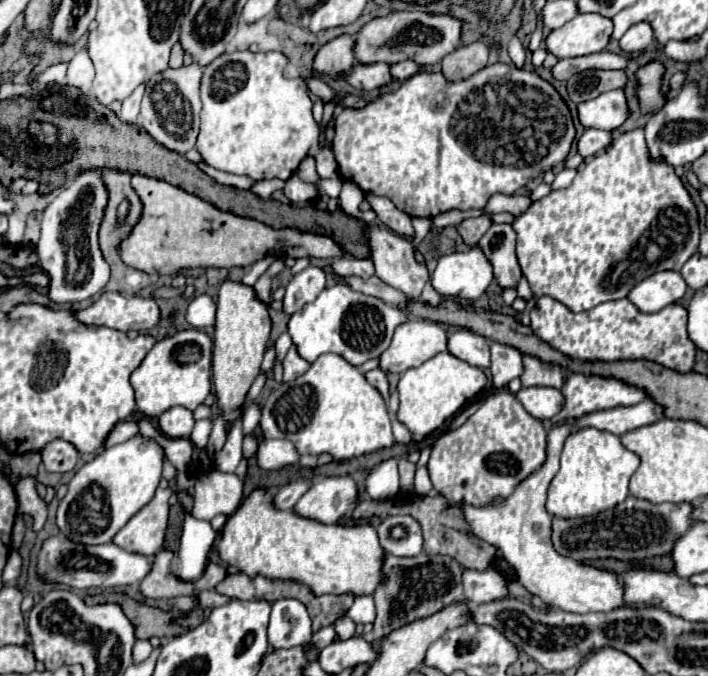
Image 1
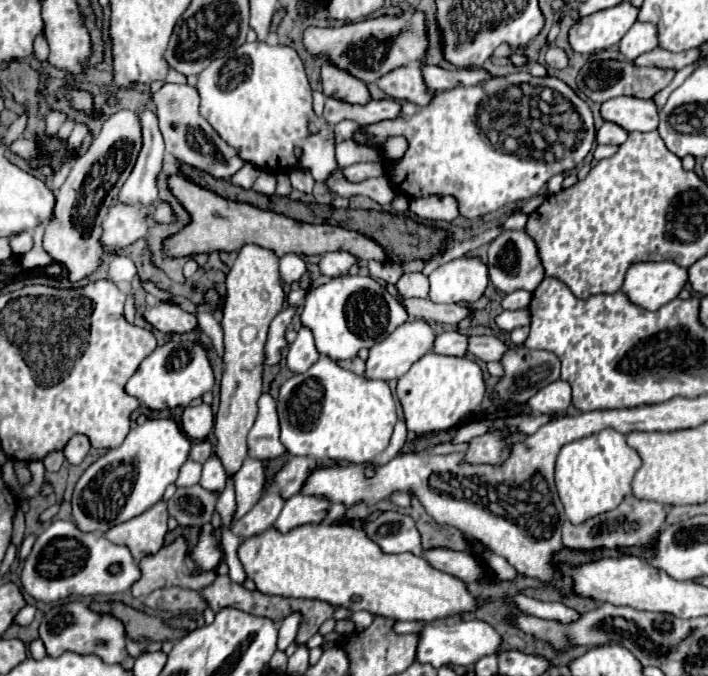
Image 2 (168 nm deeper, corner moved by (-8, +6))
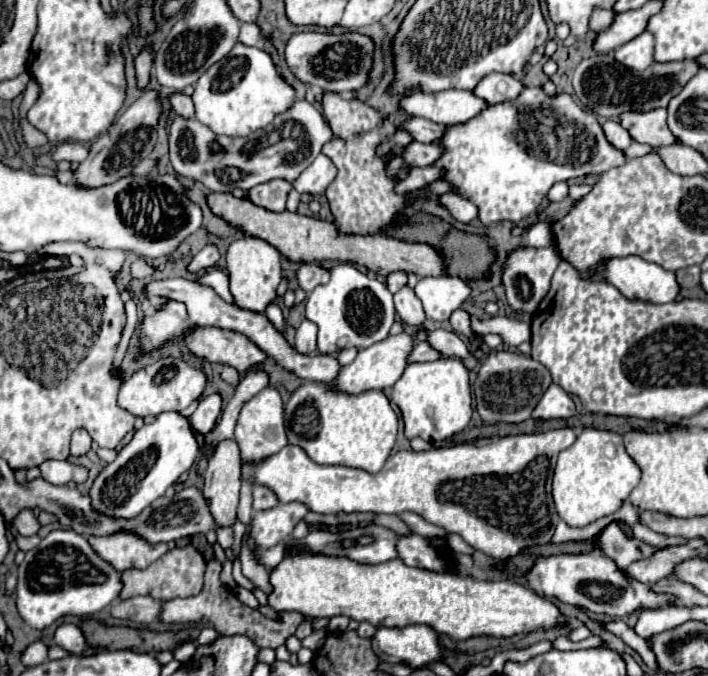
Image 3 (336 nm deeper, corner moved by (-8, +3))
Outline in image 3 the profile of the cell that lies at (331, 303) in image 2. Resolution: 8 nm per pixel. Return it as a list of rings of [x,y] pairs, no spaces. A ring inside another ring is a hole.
[[[336,264],[330,268],[330,280],[308,294],[306,318],[318,324],[320,354],[334,354],[350,346],[368,348],[384,340],[394,324],[396,310],[386,284],[376,278],[368,278],[354,264]]]

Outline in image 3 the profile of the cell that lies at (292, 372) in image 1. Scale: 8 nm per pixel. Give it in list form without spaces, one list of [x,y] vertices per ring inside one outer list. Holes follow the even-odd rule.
[[[302,320],[300,328],[296,330],[296,342],[294,342],[294,348],[300,352],[300,354],[312,354],[316,352],[316,324],[310,322],[310,320]]]

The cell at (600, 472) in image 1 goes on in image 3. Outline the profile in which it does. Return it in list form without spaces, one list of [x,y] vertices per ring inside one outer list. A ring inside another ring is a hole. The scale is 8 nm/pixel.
[[[584,428],[576,442],[558,454],[558,464],[552,480],[552,498],[558,516],[568,526],[588,526],[590,522],[614,514],[640,482],[640,470],[626,454],[616,432]]]

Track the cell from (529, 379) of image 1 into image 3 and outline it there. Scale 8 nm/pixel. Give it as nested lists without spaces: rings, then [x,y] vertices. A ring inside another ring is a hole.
[[[494,350],[482,360],[476,380],[472,384],[476,412],[486,424],[524,422],[530,418],[532,410],[536,408],[536,402],[540,402],[544,390],[548,390],[550,384],[552,384],[552,378],[540,362],[520,352],[502,352],[502,350],[496,352]]]

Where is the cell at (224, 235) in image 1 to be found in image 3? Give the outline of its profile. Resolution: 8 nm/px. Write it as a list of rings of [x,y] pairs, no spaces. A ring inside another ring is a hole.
[[[210,194],[208,206],[214,214],[222,216],[228,224],[242,228],[248,236],[256,236],[272,244],[292,262],[322,262],[322,260],[340,260],[366,266],[368,270],[388,276],[392,272],[406,272],[416,276],[446,276],[444,256],[428,244],[412,244],[396,240],[390,236],[340,236],[332,222],[324,222],[316,216],[300,216],[294,212],[270,212],[252,204],[246,198],[234,198],[232,194]]]

